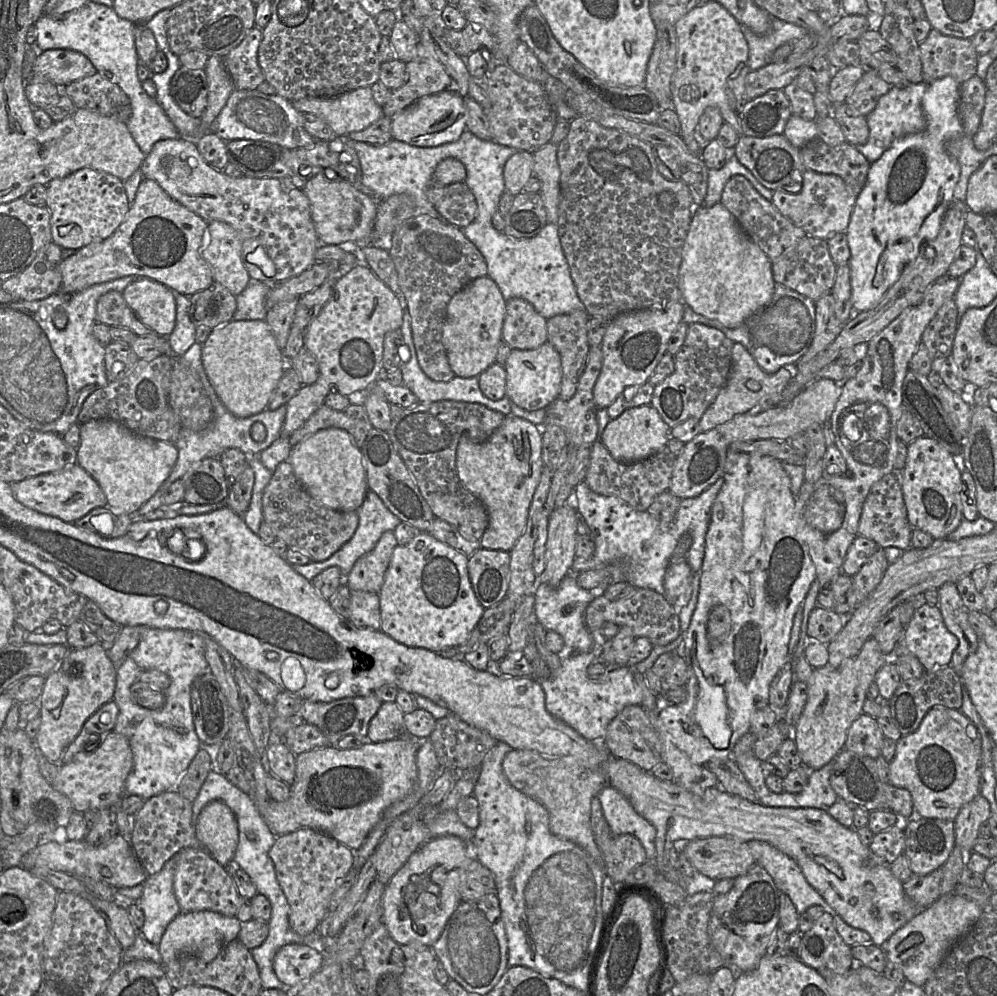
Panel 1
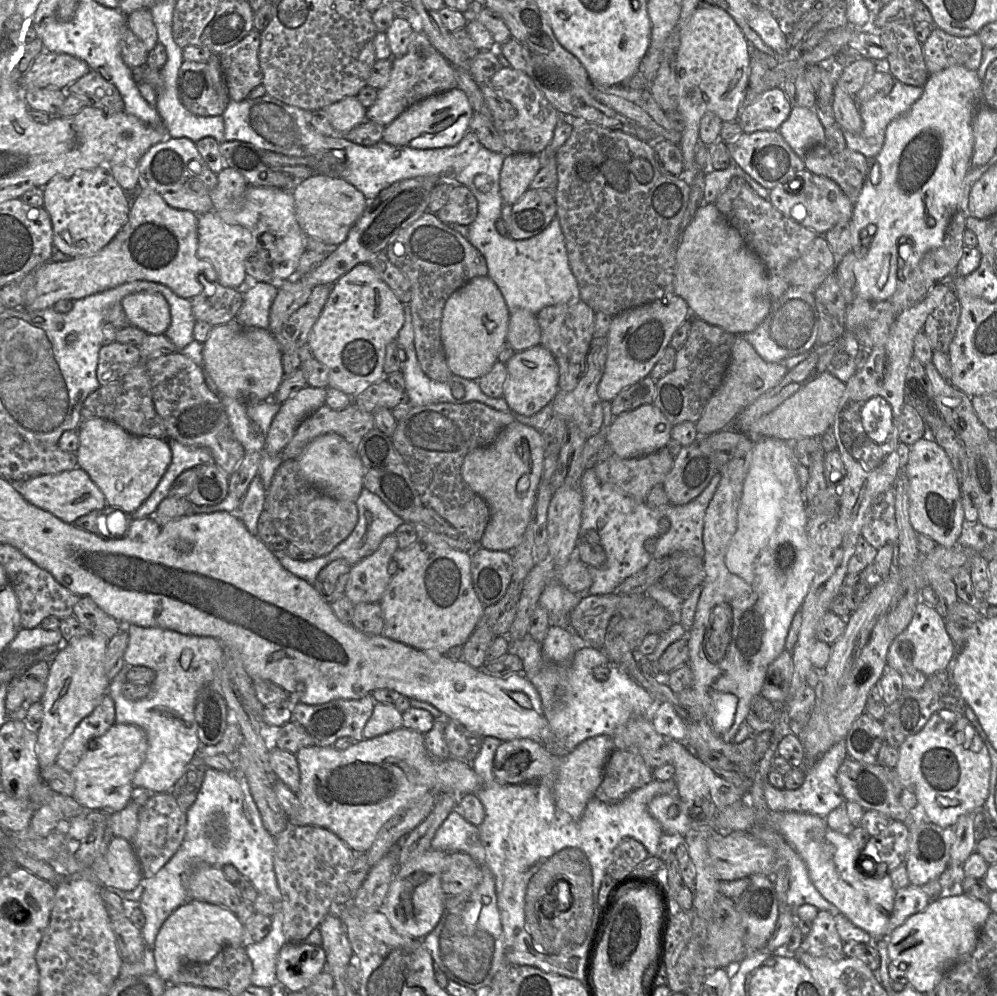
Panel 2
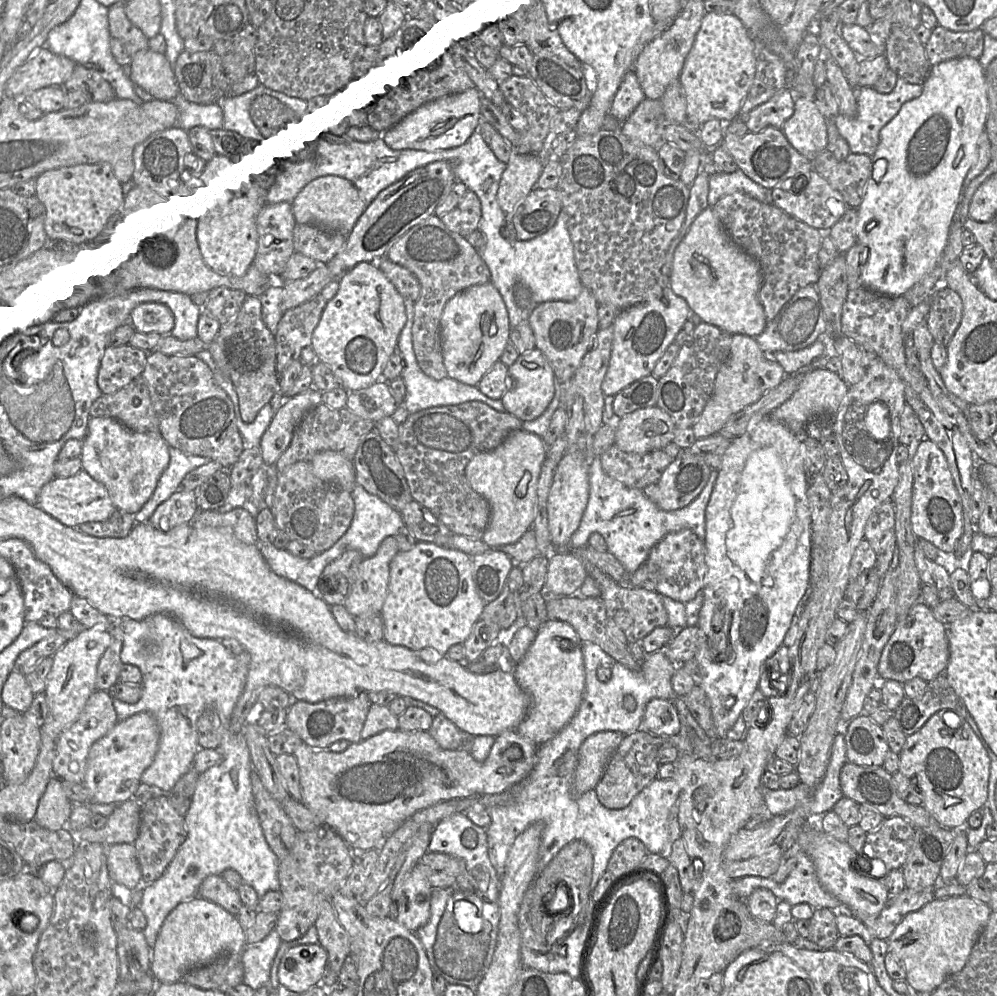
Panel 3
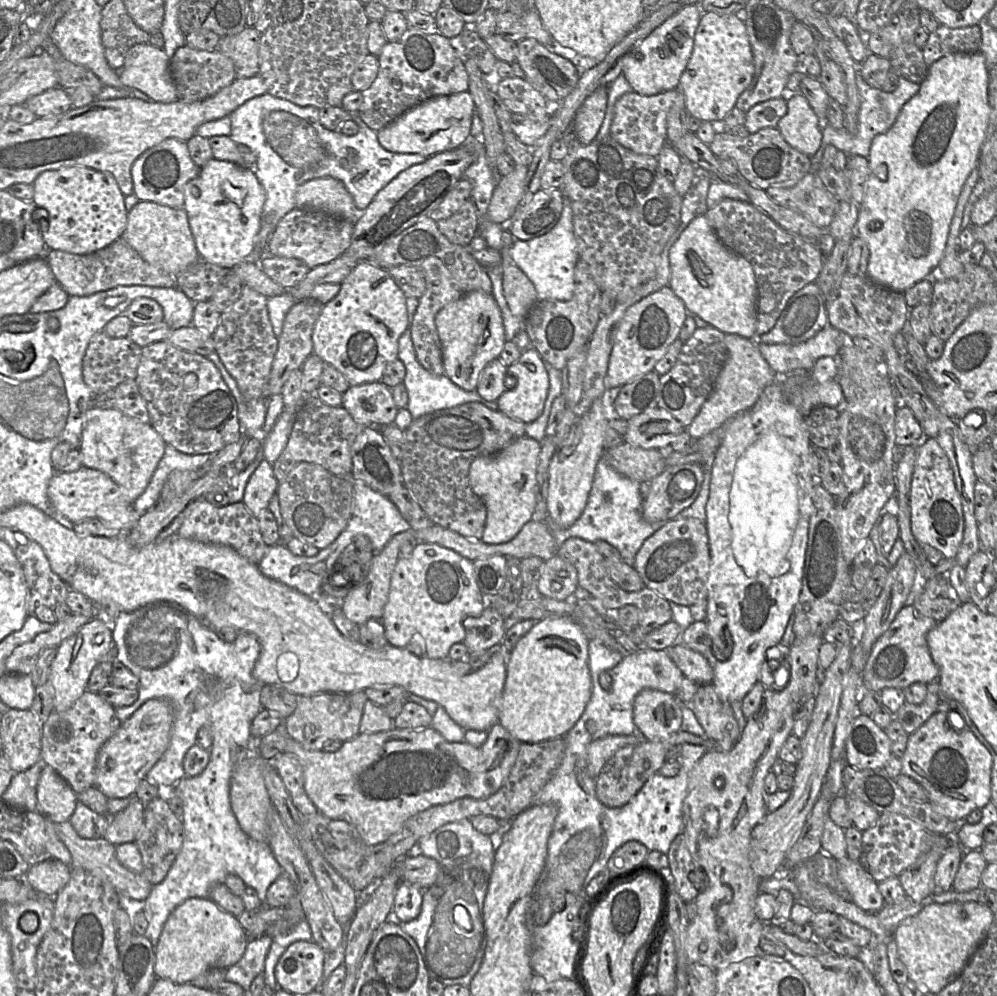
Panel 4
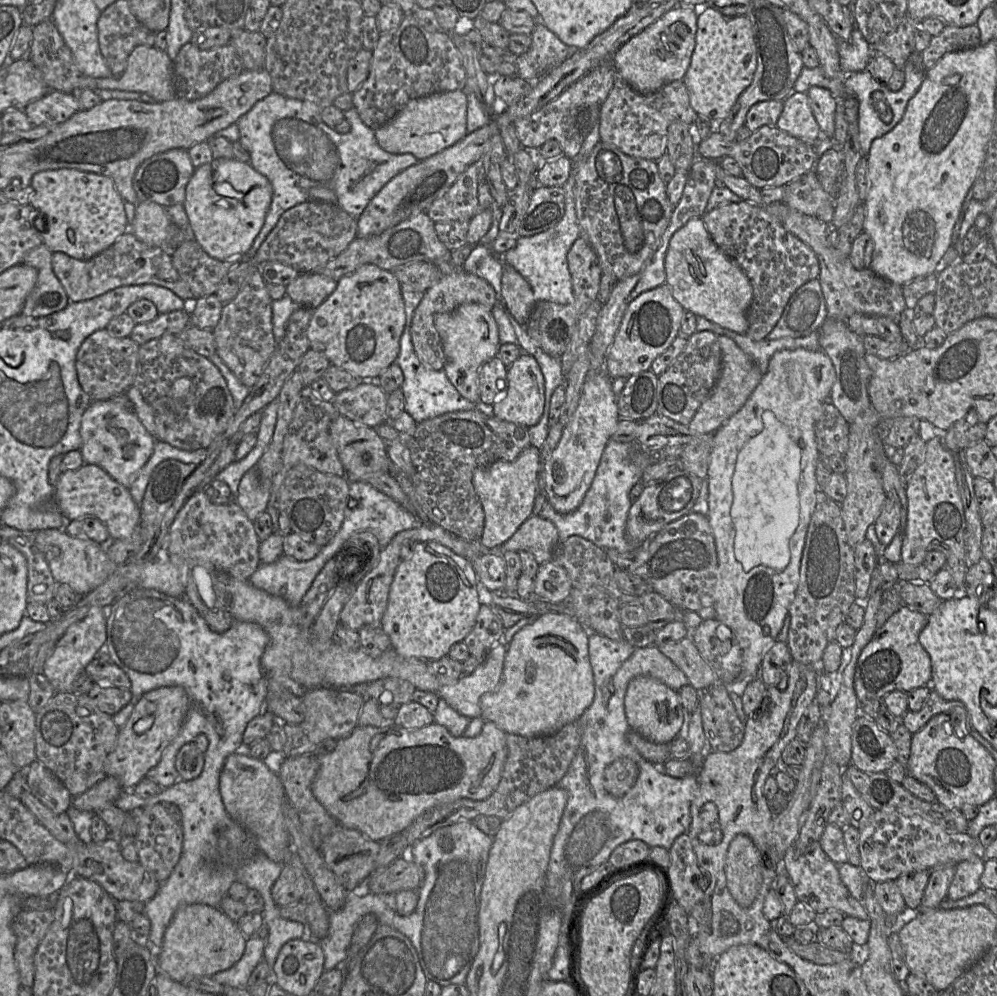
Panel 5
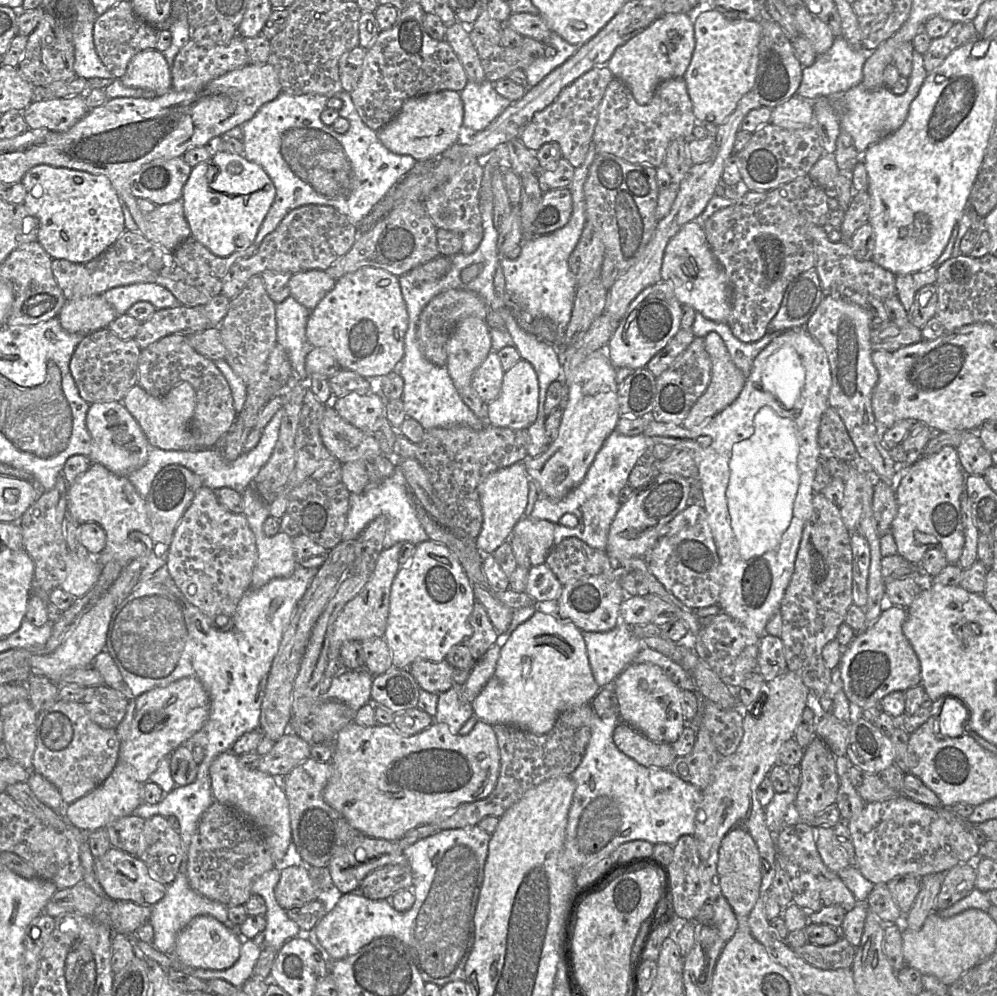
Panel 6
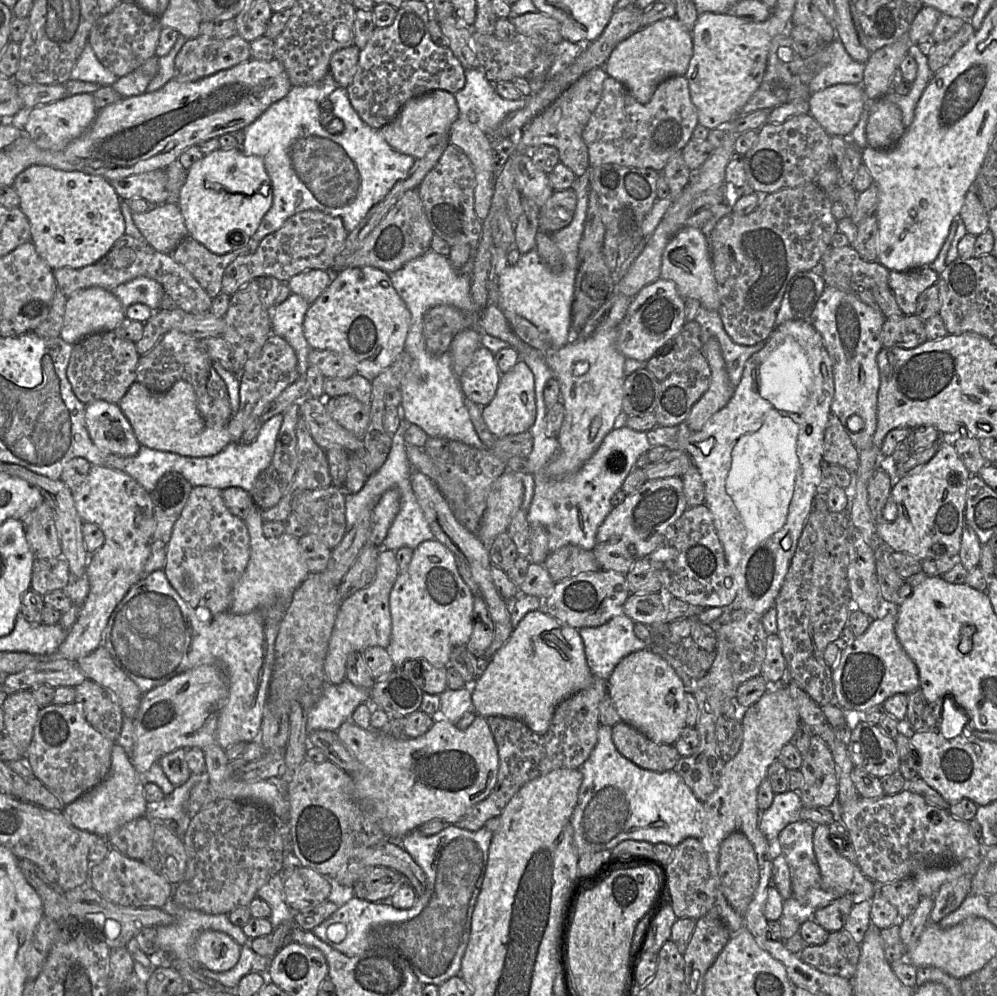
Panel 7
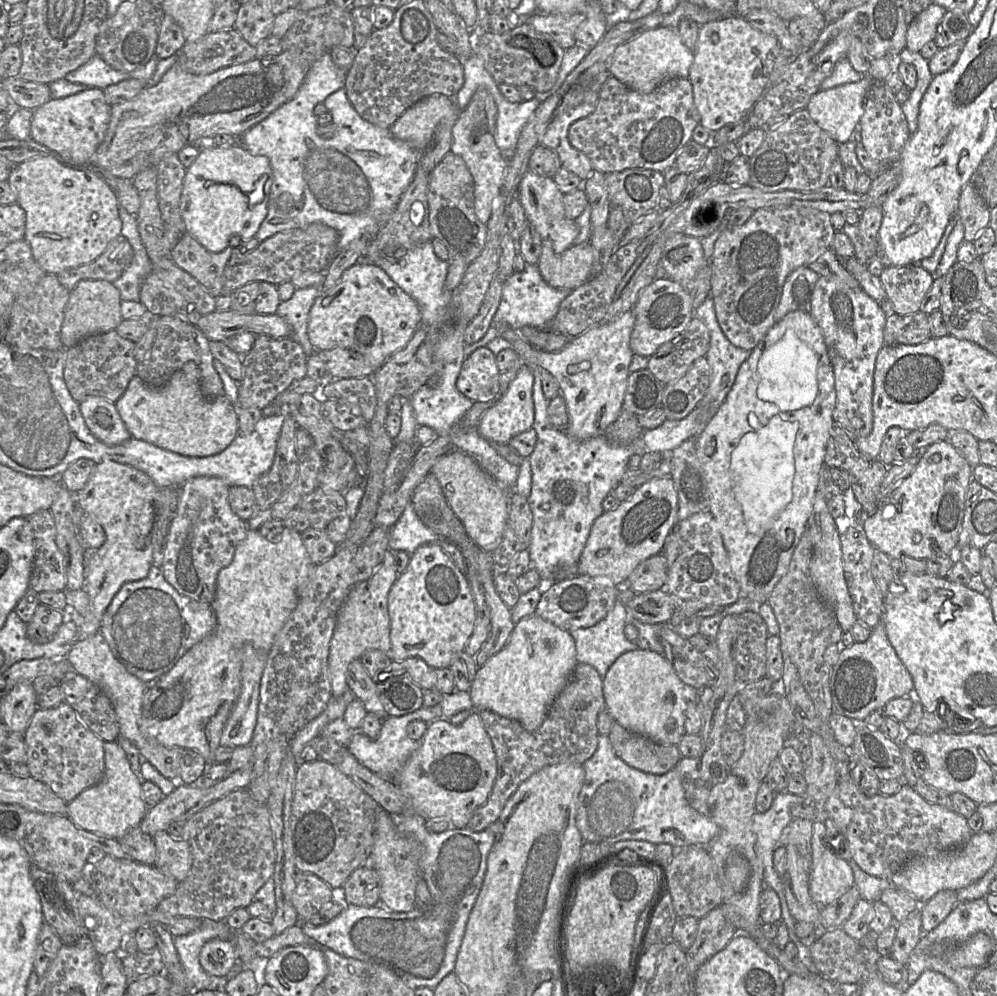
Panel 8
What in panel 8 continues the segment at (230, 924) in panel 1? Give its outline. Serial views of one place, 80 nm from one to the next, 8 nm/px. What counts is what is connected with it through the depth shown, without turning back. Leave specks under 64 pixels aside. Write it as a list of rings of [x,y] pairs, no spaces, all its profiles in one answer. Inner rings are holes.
[[[211,939],[202,946],[199,962],[207,974],[225,976],[236,963],[235,948],[228,940]]]

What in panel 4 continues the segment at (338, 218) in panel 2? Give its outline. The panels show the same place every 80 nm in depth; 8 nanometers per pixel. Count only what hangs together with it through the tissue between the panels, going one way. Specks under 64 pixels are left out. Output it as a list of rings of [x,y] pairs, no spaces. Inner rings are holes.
[[[326,176],[308,180],[295,192],[296,208],[322,211],[350,222],[356,222],[363,211],[357,209],[344,184]]]

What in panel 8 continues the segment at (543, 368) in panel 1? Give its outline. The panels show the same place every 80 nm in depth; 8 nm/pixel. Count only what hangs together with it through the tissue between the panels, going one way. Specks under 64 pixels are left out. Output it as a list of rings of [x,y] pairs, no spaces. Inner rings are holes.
[[[524,365],[502,397],[482,415],[476,426],[477,432],[490,443],[507,444],[513,437],[533,428],[533,383],[533,371]]]

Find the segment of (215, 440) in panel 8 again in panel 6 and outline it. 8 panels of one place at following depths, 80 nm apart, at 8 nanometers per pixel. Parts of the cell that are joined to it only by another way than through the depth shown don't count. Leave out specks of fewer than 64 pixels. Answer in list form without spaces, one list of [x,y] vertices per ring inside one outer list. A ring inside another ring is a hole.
[[[187,381],[178,382],[161,397],[154,397],[140,386],[134,385],[123,397],[122,403],[141,427],[150,446],[175,451],[208,449],[198,446],[189,431],[189,423],[195,409],[195,393]]]

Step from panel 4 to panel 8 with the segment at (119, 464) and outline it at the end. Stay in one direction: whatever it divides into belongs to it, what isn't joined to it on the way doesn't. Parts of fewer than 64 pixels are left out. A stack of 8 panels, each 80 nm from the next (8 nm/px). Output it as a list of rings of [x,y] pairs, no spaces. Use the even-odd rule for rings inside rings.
[[[88,396],[80,402],[79,409],[86,426],[99,441],[114,446],[131,438],[115,403],[103,397]]]

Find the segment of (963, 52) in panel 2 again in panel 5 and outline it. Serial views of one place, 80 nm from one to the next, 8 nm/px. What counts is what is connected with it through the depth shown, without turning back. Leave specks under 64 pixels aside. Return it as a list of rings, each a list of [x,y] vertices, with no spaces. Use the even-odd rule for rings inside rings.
[[[976,24],[965,27],[946,25],[938,35],[931,36],[929,46],[921,52],[925,70],[932,68],[946,53],[981,45]]]

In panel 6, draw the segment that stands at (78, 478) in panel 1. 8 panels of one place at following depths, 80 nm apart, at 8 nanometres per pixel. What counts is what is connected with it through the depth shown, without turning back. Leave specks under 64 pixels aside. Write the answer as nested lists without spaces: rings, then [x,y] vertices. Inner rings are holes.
[[[91,463],[85,472],[68,485],[67,512],[79,523],[95,522],[104,530],[105,546],[97,555],[102,566],[117,561],[123,569],[151,549],[151,526],[144,498],[126,476],[116,475],[99,463]]]

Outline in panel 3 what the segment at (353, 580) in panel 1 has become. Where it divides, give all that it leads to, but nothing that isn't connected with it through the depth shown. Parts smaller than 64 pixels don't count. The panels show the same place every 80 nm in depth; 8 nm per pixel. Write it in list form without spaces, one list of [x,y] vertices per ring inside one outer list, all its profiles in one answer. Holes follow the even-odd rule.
[[[389,536],[382,541],[373,556],[362,560],[343,602],[346,610],[354,618],[380,614],[388,592],[390,563],[397,553],[396,537]]]

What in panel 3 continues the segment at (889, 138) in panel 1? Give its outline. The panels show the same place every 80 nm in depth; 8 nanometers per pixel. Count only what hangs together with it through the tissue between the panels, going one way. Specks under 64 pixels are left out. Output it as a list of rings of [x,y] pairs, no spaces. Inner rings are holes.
[[[898,77],[895,88],[888,94],[880,93],[874,87],[862,87],[856,90],[856,115],[847,117],[839,114],[835,116],[835,125],[840,136],[848,143],[851,153],[872,157],[880,142],[882,128],[896,116],[905,102],[919,97],[922,94],[923,87],[922,85],[908,83],[903,78]]]

